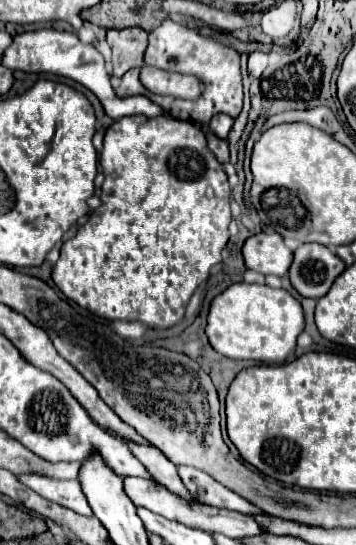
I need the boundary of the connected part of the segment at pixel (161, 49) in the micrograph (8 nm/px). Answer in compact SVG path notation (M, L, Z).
M165 20L159 28L149 32L145 64L167 70L167 72L197 76L205 88L197 100L183 100L183 98L175 98L175 96L153 94L139 80L141 68L131 68L121 78L121 86L117 88L119 96L143 94L149 100L153 100L155 104L159 104L167 116L177 118L177 120L187 120L187 122L209 122L215 114L227 114L231 118L239 116L241 106L243 106L243 88L241 88L241 72L239 72L239 54L235 50L231 50L207 36L201 36L199 32L189 30L181 24Z

